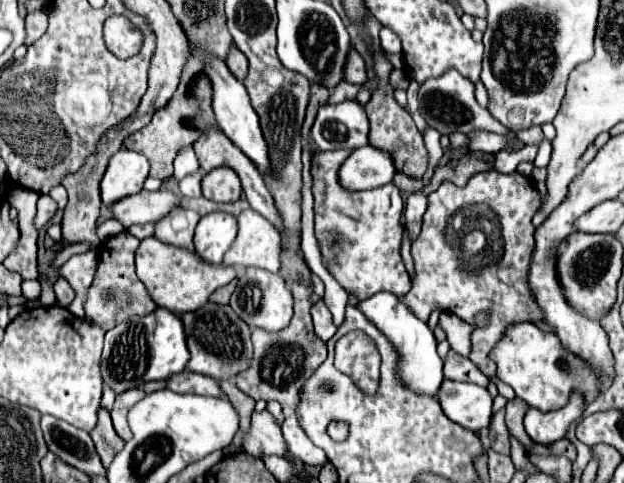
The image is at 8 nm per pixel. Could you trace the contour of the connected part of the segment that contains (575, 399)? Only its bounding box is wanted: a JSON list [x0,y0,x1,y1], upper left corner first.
[524,390,586,444]

